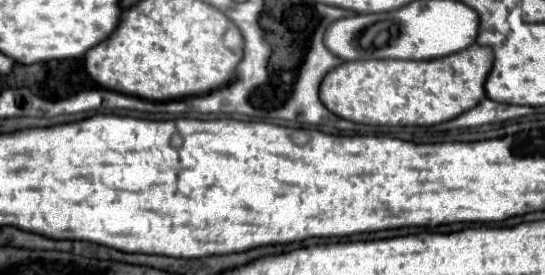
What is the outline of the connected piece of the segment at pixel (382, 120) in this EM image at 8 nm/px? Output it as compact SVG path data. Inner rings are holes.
M472 44L470 48L450 54L436 60L400 60L393 58L370 58L342 62L334 70L330 70L322 84L320 84L320 100L322 104L336 114L338 118L358 122L358 124L372 124L372 126L434 126L446 120L460 116L462 112L474 108L484 98L484 82L490 72L494 56L492 50L480 44Z

